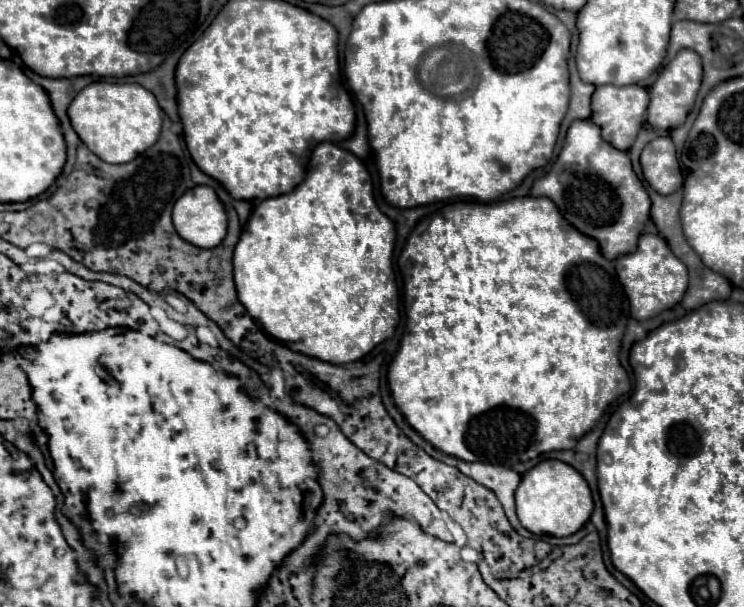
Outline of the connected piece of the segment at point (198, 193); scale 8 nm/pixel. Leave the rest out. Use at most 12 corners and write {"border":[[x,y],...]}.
{"border":[[210,186],[184,192],[172,210],[180,238],[214,248],[226,212]]}

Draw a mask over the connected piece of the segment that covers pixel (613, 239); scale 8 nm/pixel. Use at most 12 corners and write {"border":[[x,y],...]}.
{"border":[[572,122],[530,196],[598,242],[634,250],[650,216],[628,154]]}

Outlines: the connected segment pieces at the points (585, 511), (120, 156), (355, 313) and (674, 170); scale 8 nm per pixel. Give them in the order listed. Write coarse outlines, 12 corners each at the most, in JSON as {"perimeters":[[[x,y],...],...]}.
{"perimeters":[[[544,460],[522,476],[518,520],[570,536],[594,502],[580,472]],[[92,82],[68,106],[80,140],[110,164],[160,136],[162,110],[138,84]],[[332,142],[234,248],[248,314],[348,364],[394,336],[394,224]],[[670,136],[648,142],[640,154],[644,180],[666,196],[682,186]]]}

